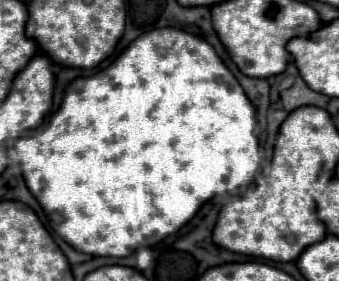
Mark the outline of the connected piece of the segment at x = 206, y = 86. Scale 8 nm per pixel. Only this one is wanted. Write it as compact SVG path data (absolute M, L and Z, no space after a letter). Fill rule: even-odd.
M166 26L138 36L108 68L100 70L98 74L76 78L74 82L70 82L66 90L66 98L62 100L58 110L50 116L50 122L44 128L36 130L34 134L16 140L16 152L20 156L20 166L22 166L26 186L30 188L34 198L48 214L50 226L58 236L62 236L70 246L74 246L80 252L92 256L124 258L136 252L140 246L154 246L166 236L178 232L198 212L198 208L212 196L226 194L240 186L248 186L260 168L260 148L258 148L258 138L254 134L254 128L256 128L256 110L248 100L248 96L244 94L238 80L234 78L234 74L228 70L224 60L216 54L214 46L190 32Z

